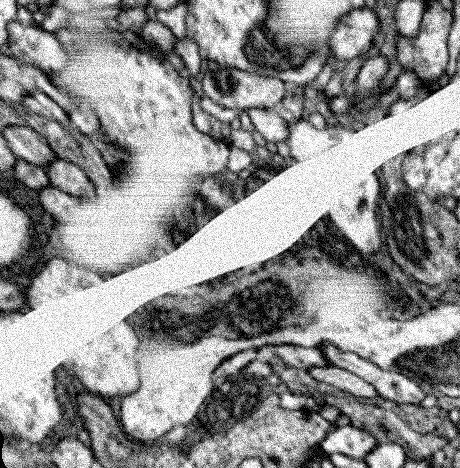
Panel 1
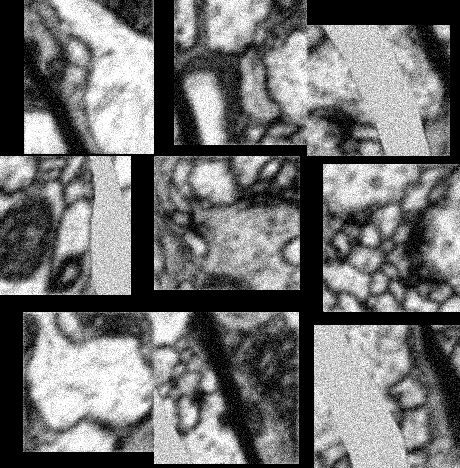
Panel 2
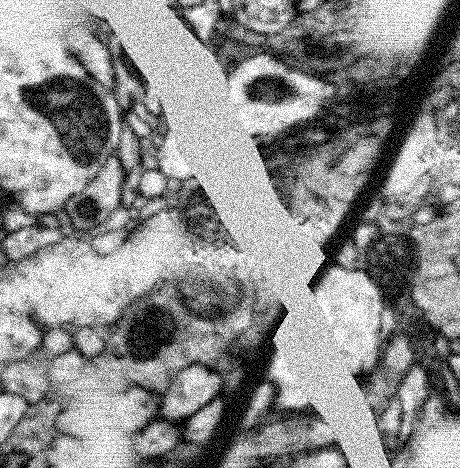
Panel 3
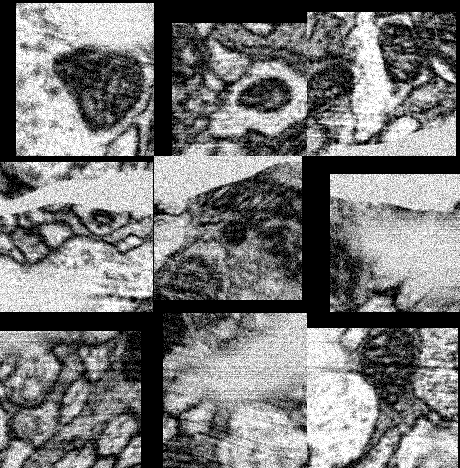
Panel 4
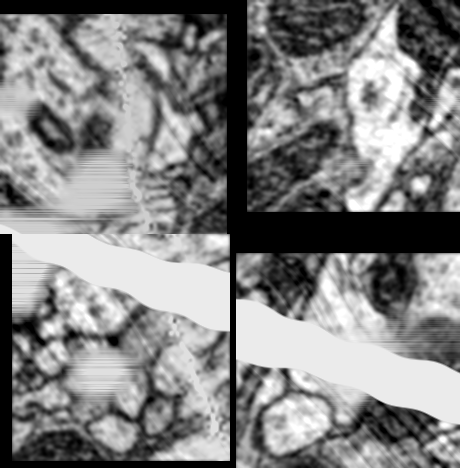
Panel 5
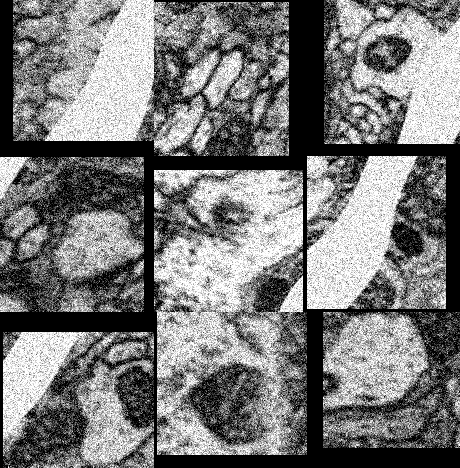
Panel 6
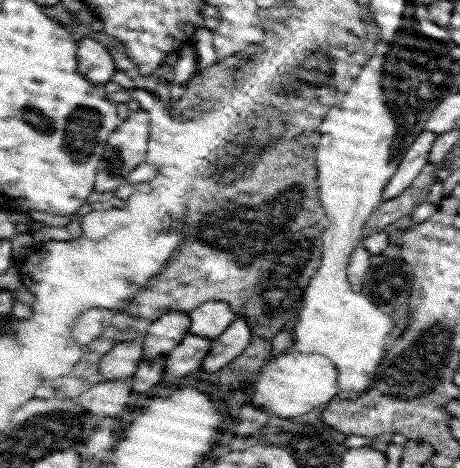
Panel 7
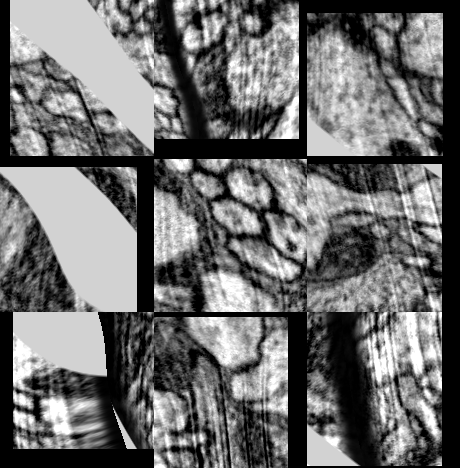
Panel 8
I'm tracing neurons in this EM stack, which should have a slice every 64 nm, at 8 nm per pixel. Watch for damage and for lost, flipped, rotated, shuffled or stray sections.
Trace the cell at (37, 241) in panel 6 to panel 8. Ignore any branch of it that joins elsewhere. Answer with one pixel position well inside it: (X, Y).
(261, 255)

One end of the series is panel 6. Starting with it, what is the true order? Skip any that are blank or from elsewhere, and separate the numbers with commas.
6, 4, 3, 1, 2, 8, 7, 5

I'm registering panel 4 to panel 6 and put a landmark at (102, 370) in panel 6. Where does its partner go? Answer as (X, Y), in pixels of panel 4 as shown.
(368, 24)

